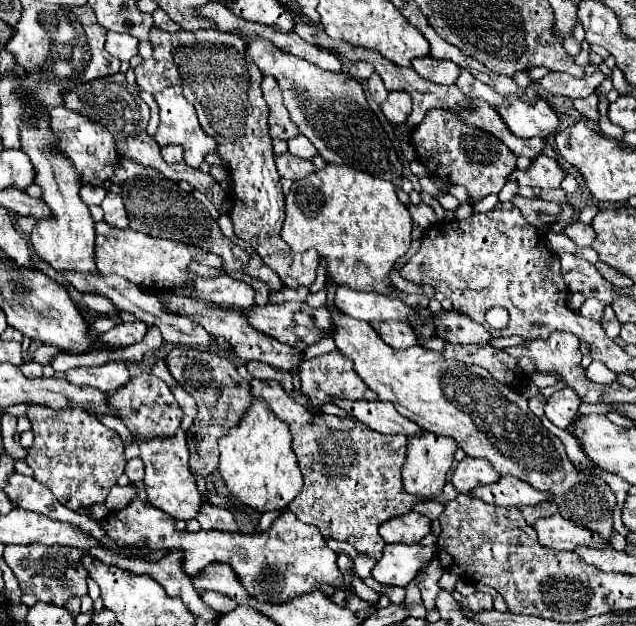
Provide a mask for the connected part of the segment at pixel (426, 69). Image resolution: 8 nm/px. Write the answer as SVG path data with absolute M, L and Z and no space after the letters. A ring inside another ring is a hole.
M430 55L428 57L422 57L422 59L414 59L412 61L412 69L432 81L432 83L438 83L438 85L452 85L456 83L458 79L458 65L454 65L452 61L438 61L438 59L432 59Z

